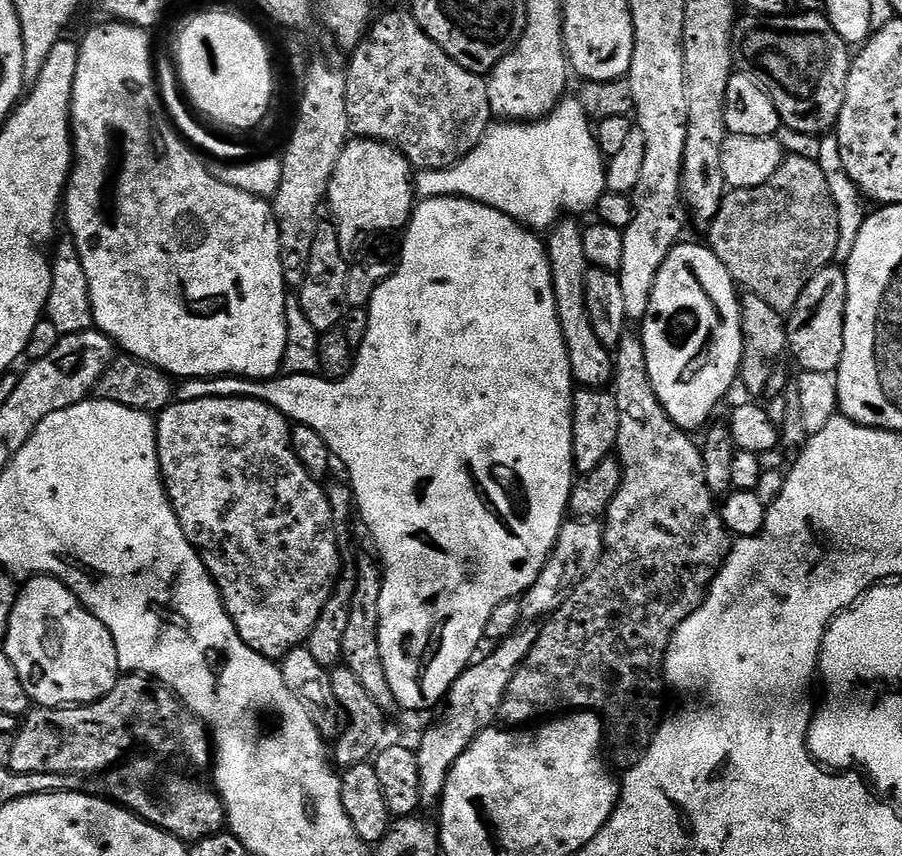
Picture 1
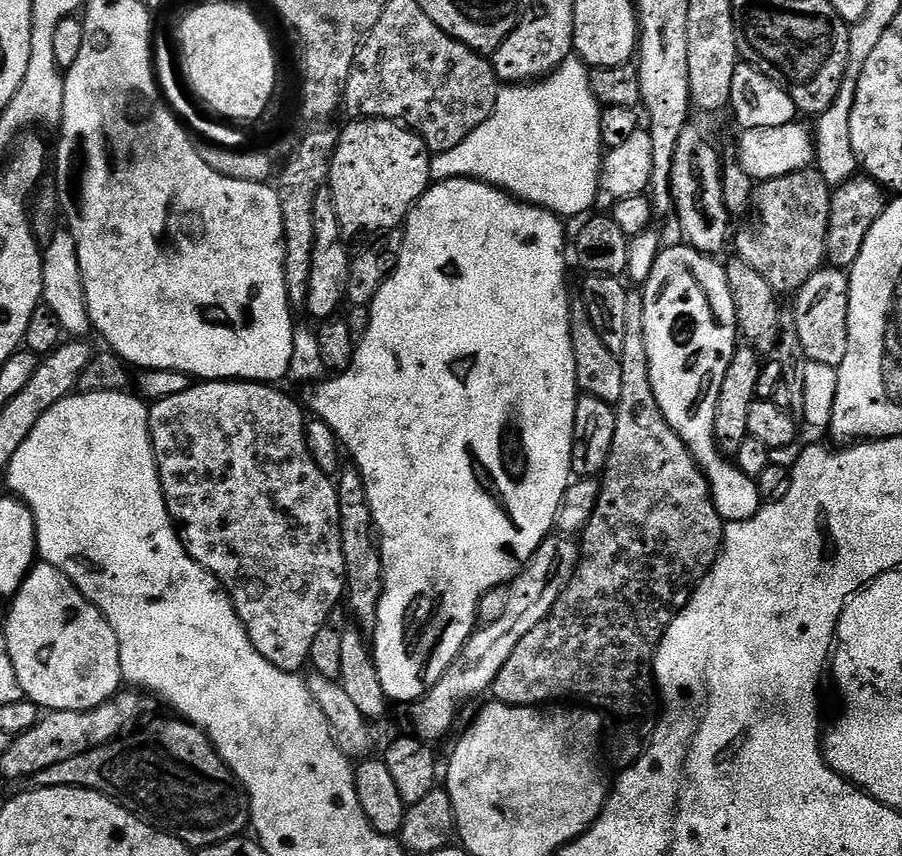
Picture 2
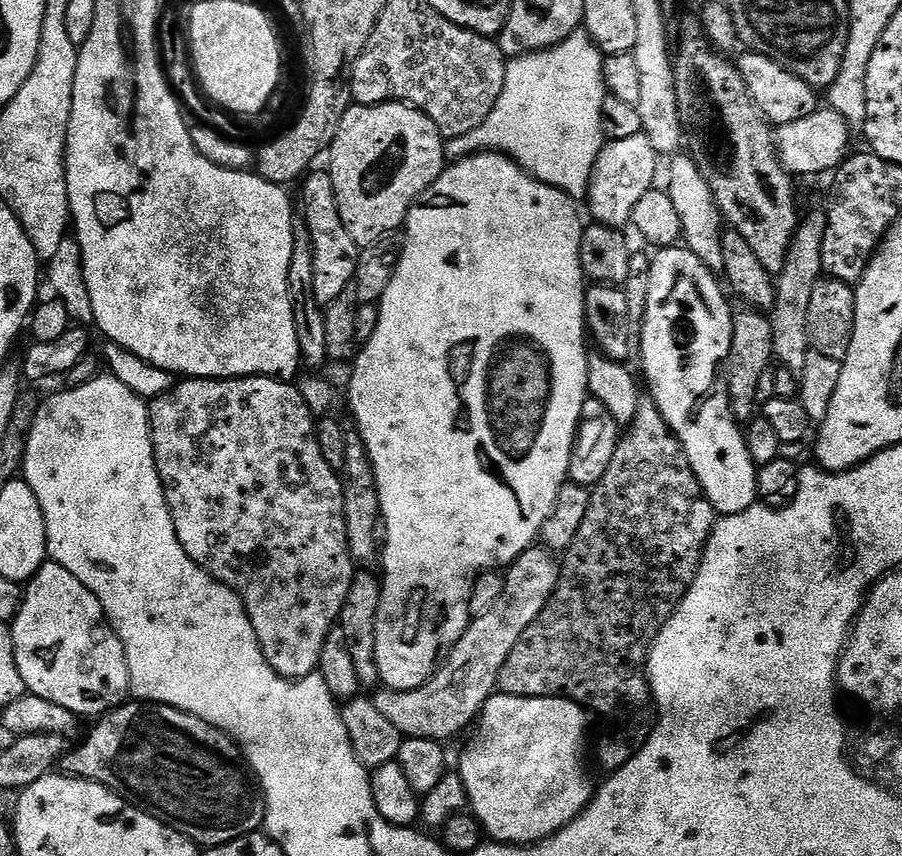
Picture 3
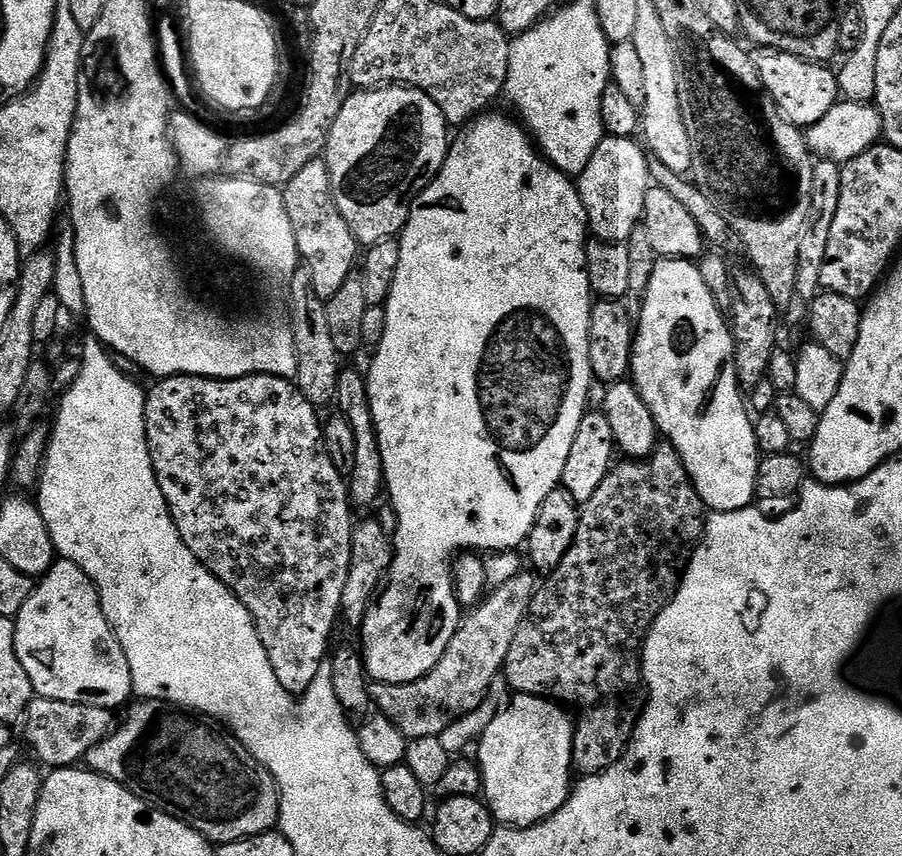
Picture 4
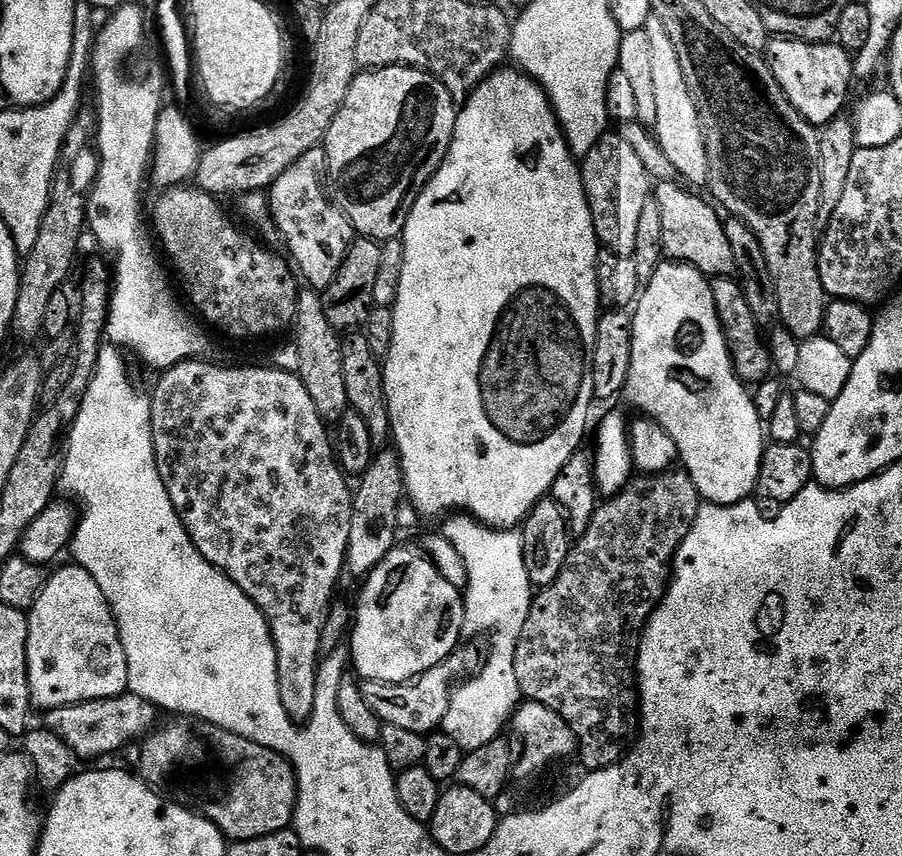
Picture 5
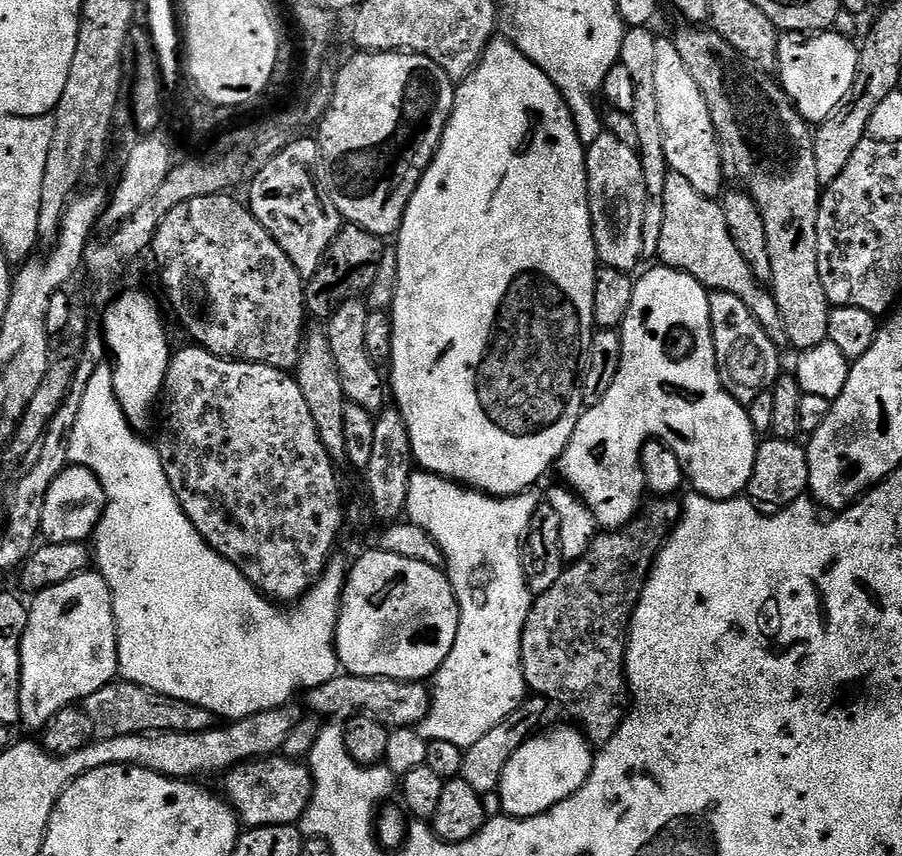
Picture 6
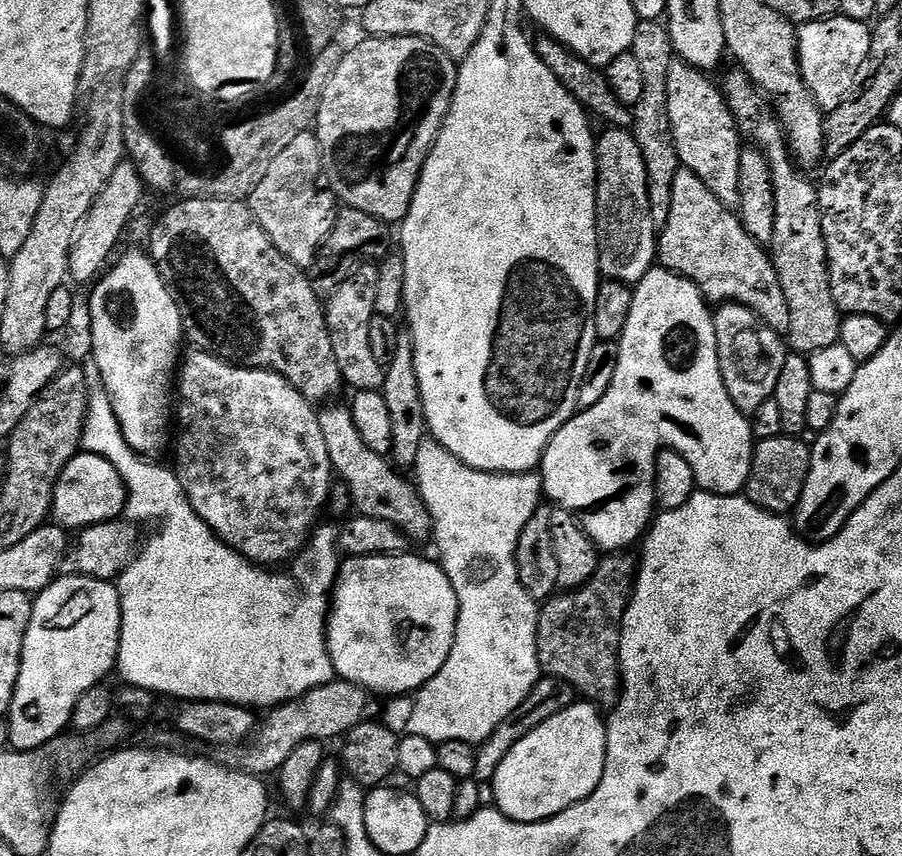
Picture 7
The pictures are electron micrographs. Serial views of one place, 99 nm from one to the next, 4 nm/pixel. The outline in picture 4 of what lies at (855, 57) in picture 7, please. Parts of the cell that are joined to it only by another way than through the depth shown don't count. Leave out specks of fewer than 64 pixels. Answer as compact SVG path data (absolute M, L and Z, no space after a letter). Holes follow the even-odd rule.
M774 48L757 51L754 59L756 69L764 83L764 89L774 98L780 107L780 113L788 121L801 130L807 130L817 124L838 102L840 82L831 67L814 64L811 60L803 60L789 52L778 52Z

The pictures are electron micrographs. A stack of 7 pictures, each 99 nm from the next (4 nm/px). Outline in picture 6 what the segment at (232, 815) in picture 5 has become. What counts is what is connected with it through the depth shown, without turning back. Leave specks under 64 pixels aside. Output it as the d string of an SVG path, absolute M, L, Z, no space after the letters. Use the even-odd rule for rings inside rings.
M283 754L238 764L223 780L223 795L235 805L248 828L265 828L275 824L299 825L303 821L304 811L312 801L312 791L316 788L312 770L307 763L293 762Z

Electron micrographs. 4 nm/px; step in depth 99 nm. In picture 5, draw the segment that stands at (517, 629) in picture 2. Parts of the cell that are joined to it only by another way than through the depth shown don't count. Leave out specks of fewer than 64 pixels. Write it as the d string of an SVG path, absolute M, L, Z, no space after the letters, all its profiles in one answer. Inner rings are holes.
M457 647L441 664L406 682L363 681L360 689L366 702L370 702L370 710L374 710L374 714L378 714L378 718L384 724L402 726L402 730L410 730L419 736L435 733L446 718L454 685L480 671L482 652L476 648L464 647Z

